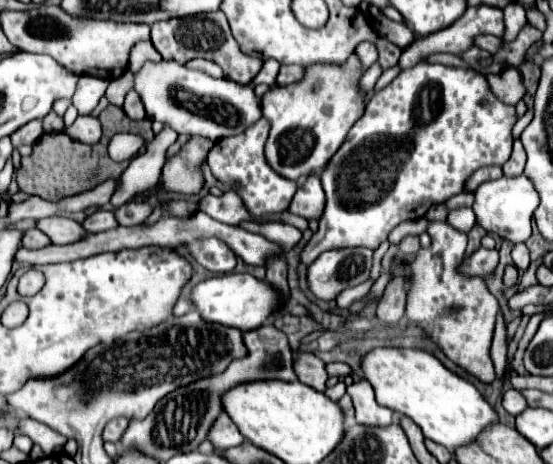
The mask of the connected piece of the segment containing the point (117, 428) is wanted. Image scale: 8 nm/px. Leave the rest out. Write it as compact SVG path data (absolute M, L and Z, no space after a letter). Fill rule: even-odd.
M116 418L116 420L108 422L108 426L102 432L102 438L108 440L108 442L118 442L122 438L126 426L128 426L128 420L126 418Z

